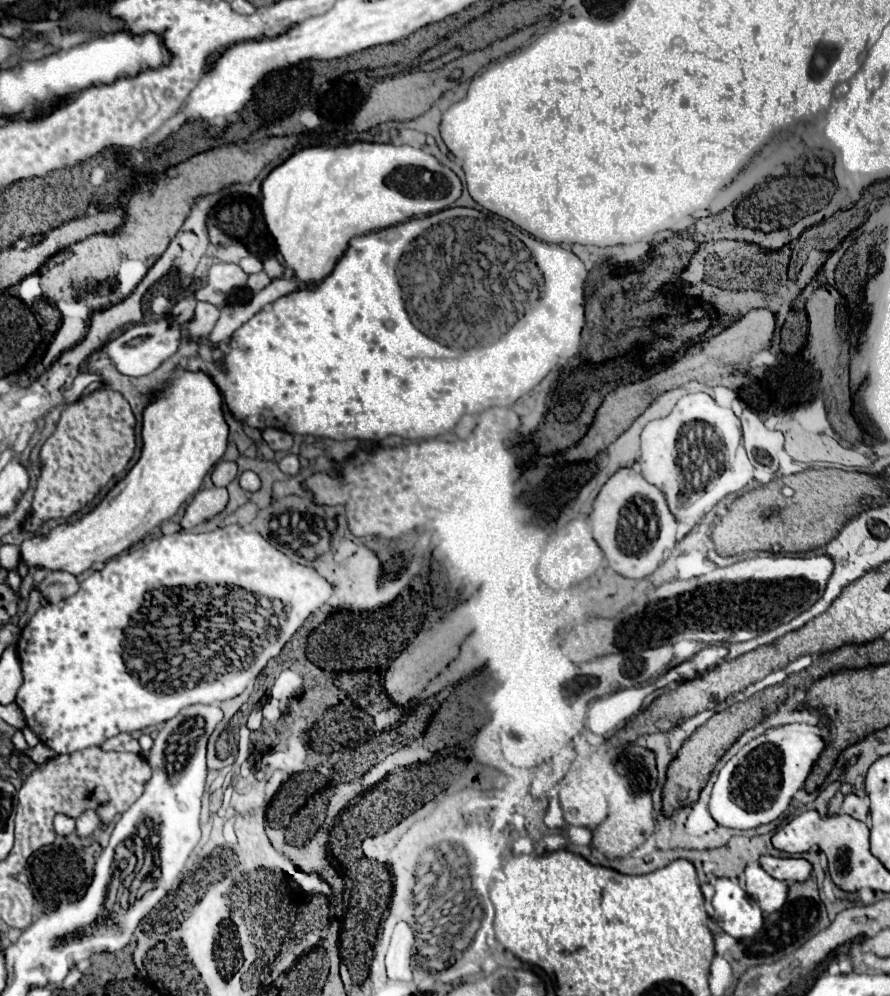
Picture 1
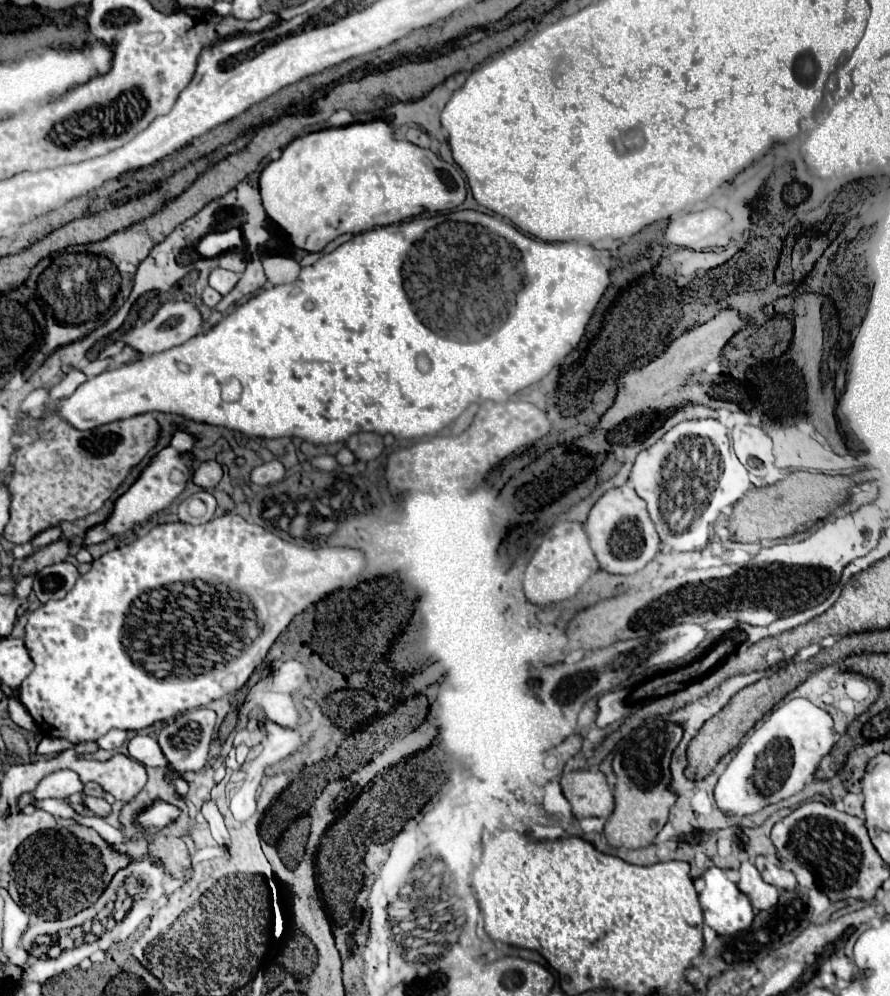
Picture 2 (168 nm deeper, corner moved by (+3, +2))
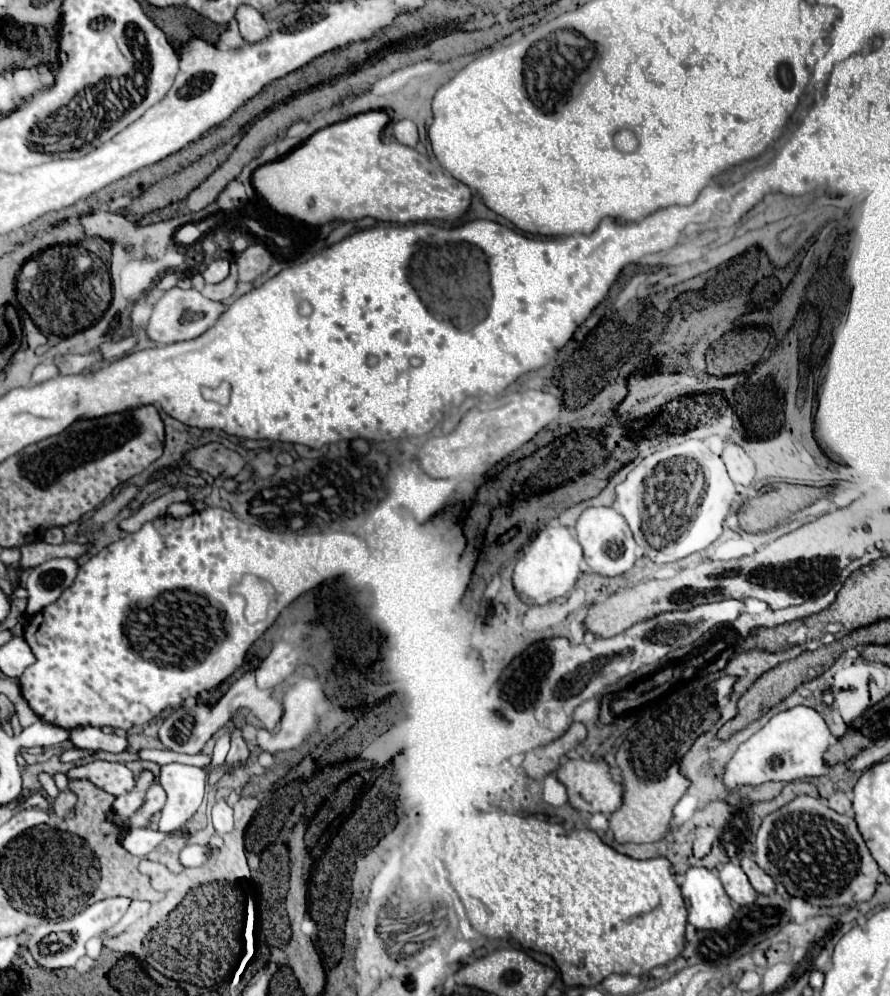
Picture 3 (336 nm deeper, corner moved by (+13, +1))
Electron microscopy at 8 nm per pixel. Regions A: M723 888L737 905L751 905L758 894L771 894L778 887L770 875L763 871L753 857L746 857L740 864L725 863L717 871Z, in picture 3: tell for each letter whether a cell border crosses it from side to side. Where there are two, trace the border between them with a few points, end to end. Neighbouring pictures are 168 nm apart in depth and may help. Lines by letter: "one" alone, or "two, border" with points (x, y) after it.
A: two, border (740, 864), (748, 882), (758, 893)

